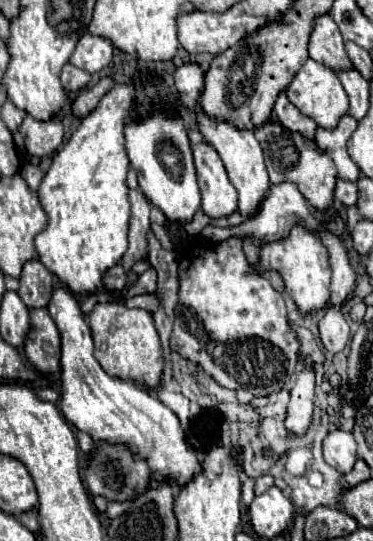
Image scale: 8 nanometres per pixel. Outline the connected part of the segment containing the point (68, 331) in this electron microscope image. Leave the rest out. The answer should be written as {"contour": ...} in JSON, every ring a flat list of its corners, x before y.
{"contour":[[54,288,48,302,48,312,62,336,60,358,60,410,68,422,78,430,88,432,94,440,108,440,112,444,126,444,136,458,146,458,154,474,164,480,176,480,180,486,188,484,198,472,202,472,202,458,198,458,186,444,184,430,176,414,164,406,158,398,138,388,130,380,110,376,102,370,94,358,94,342,84,314,68,288]]}

